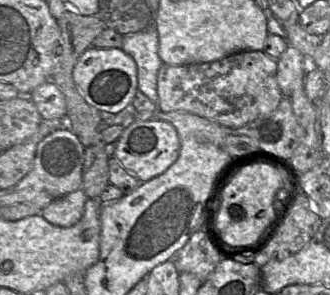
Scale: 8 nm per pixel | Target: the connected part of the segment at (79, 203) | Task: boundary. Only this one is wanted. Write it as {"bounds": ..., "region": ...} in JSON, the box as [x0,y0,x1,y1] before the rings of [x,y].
{"bounds":[42,189,88,228],"region":[[[80,189],[62,196],[42,209],[42,217],[52,225],[68,228],[82,217],[88,197]]]}

